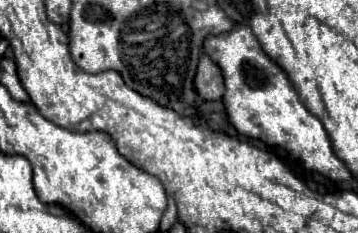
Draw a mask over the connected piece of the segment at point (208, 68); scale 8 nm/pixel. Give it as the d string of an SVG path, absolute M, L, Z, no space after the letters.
M208 55L200 57L196 77L194 77L194 89L198 97L210 99L210 101L220 101L224 95L224 81L220 75L220 69Z

